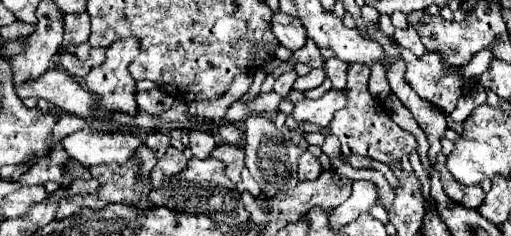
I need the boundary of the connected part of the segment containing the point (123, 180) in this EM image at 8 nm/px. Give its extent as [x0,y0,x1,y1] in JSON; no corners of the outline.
[55,157,151,219]

